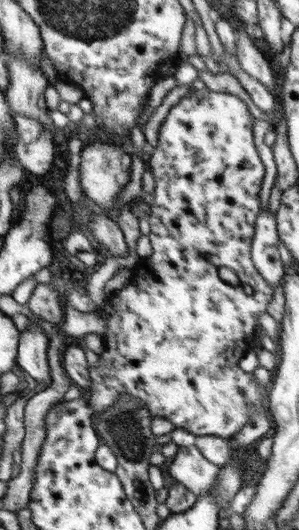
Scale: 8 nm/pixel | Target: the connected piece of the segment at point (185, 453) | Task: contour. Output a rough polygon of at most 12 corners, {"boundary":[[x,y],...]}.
{"boundary":[[194,445],[178,446],[167,472],[196,496],[211,491],[219,466]]}

